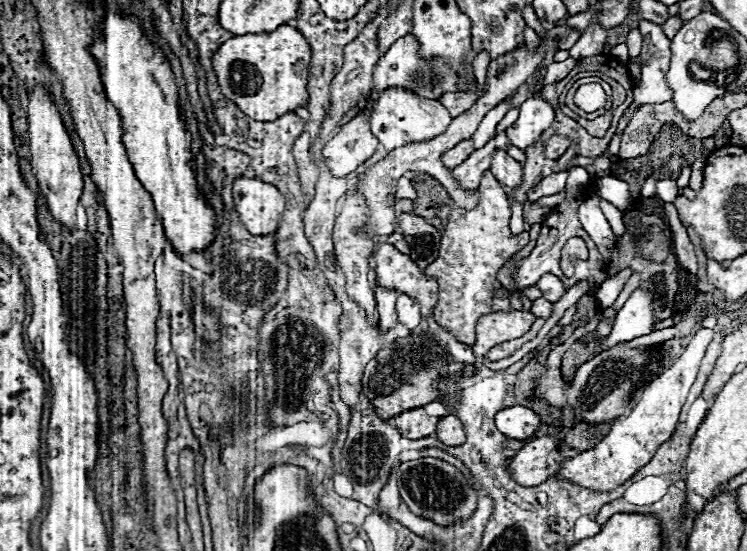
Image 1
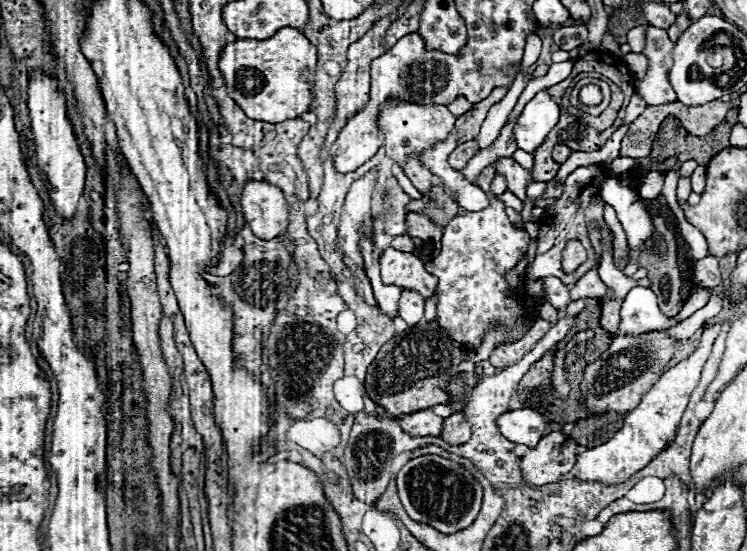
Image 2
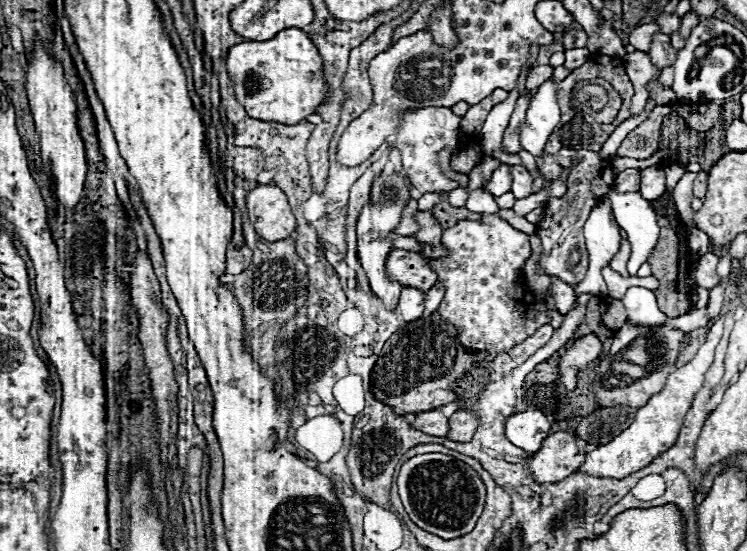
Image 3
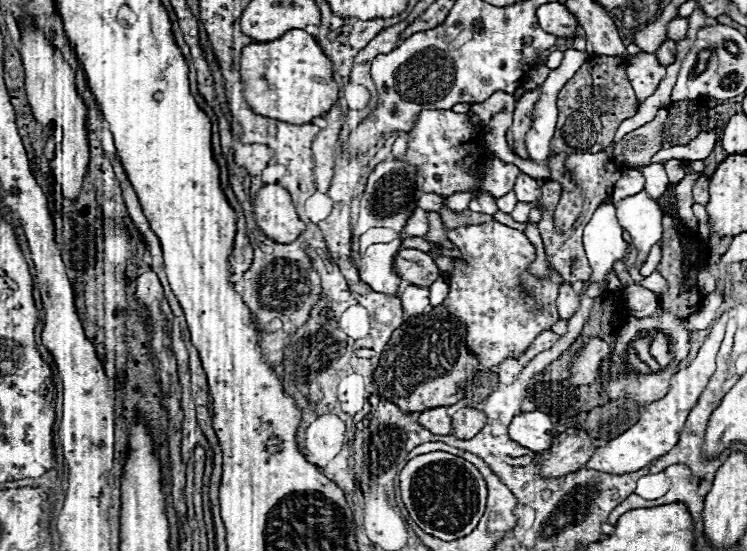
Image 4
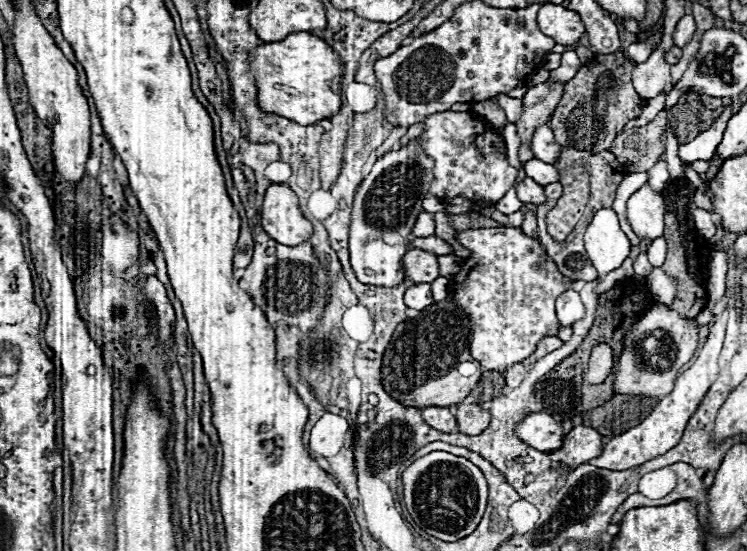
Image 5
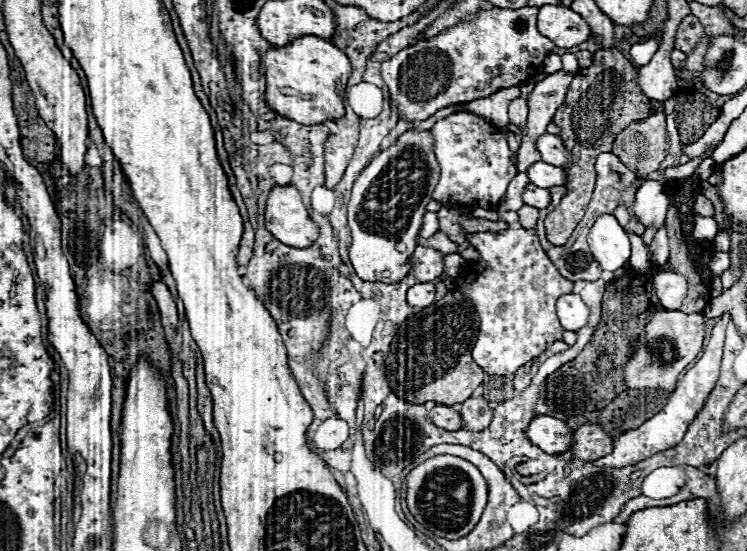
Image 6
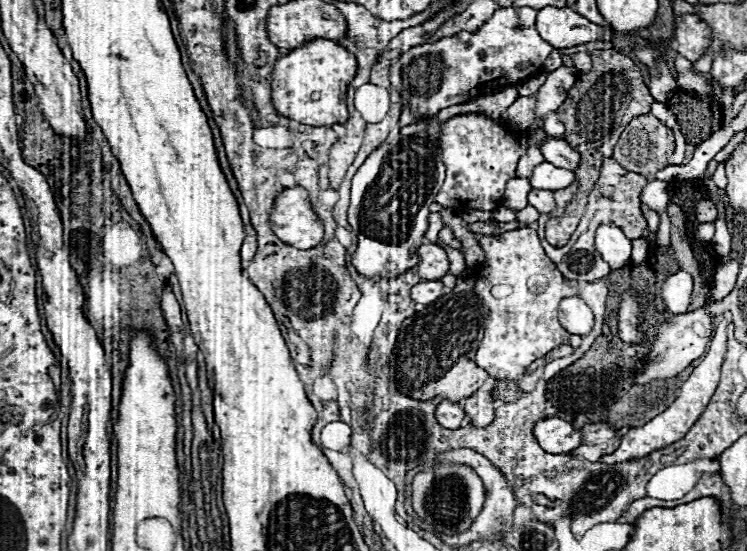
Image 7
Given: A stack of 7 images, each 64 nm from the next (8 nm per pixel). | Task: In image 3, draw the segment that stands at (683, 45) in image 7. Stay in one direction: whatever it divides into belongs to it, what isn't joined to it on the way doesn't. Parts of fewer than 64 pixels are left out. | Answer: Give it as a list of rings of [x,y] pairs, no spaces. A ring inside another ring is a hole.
[[[654,12],[654,14],[658,14],[654,20],[660,24],[664,34],[672,34],[680,30],[680,24],[682,24],[680,16],[662,16],[662,12]]]

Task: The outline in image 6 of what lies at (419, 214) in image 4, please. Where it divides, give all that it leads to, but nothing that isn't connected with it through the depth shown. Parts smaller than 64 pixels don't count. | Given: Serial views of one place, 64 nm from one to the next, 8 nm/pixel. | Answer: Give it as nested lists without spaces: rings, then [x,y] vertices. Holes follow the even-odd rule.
[[[426,212],[426,214],[424,214],[424,226],[422,226],[422,230],[420,230],[420,236],[422,236],[422,238],[432,238],[436,232],[438,232],[436,212]]]

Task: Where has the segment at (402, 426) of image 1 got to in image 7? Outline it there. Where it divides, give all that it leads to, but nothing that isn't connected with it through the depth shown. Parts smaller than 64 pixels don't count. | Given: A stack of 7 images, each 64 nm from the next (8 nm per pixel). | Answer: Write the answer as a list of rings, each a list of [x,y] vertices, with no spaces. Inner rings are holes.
[[[442,400],[436,408],[436,418],[444,428],[456,430],[462,426],[462,420],[466,418],[464,408],[460,408],[458,402],[450,402],[450,400]]]

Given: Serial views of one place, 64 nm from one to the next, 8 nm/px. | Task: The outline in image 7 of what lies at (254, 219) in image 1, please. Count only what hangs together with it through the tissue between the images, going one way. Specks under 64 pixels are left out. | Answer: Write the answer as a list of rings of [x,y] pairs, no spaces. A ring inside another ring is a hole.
[[[300,186],[286,188],[270,214],[274,234],[300,250],[316,248],[324,238],[324,224],[312,210],[308,192]]]

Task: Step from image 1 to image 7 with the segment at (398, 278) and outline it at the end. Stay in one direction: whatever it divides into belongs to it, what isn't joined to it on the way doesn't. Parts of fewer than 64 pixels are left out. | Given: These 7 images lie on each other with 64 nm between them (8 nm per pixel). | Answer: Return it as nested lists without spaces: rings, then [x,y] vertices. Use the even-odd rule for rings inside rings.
[[[424,244],[420,246],[418,254],[420,262],[416,268],[424,280],[442,280],[448,274],[450,262],[444,248],[440,248],[438,244]]]

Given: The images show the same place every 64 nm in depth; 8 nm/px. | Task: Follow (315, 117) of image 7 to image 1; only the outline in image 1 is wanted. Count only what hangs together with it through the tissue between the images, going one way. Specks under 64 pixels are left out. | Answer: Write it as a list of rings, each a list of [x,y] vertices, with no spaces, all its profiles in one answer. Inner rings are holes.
[[[288,24],[270,34],[244,34],[226,40],[212,56],[220,90],[246,116],[262,122],[278,120],[284,114],[304,108],[308,102],[308,72],[312,48],[304,36]],[[304,68],[304,74],[302,74]]]

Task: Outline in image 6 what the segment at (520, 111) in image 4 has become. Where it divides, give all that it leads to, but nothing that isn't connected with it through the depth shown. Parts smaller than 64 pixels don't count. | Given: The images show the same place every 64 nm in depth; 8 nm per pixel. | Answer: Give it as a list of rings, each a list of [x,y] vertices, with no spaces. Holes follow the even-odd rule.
[[[558,70],[548,74],[536,88],[530,92],[528,98],[528,122],[522,130],[522,144],[518,148],[518,172],[528,172],[534,162],[540,162],[540,152],[536,150],[538,138],[546,132],[548,122],[556,114],[556,108],[564,104],[564,96],[568,84],[572,82],[574,74]]]

